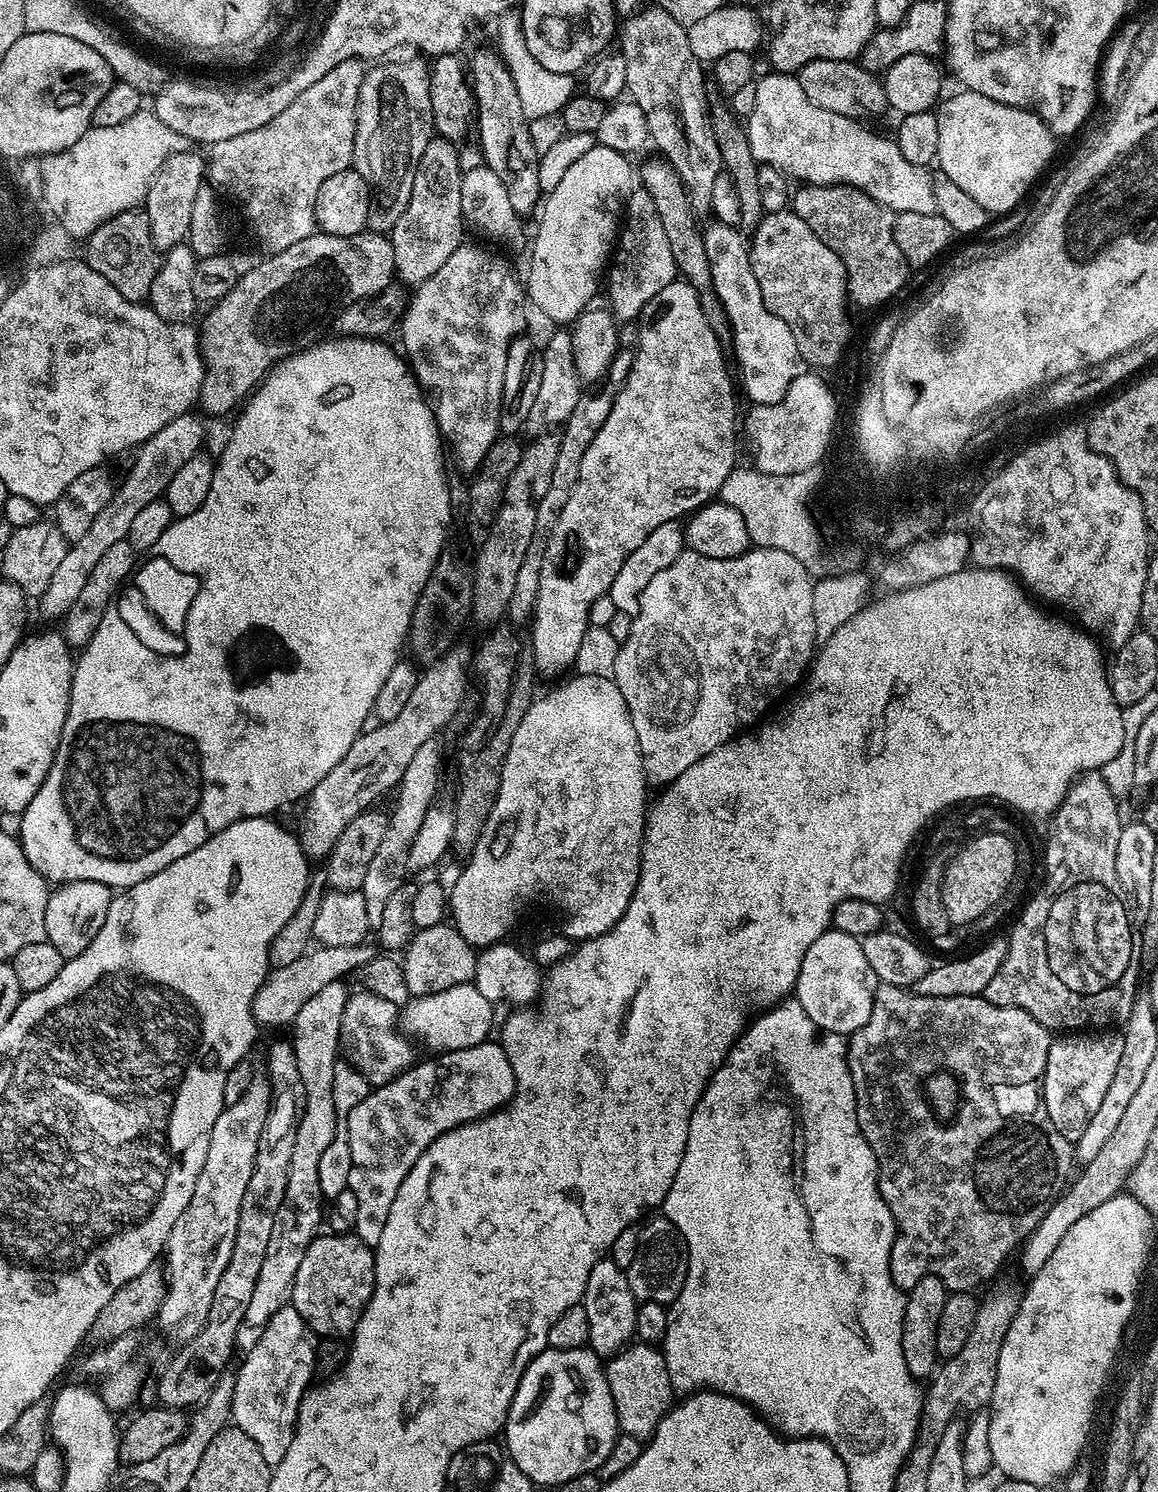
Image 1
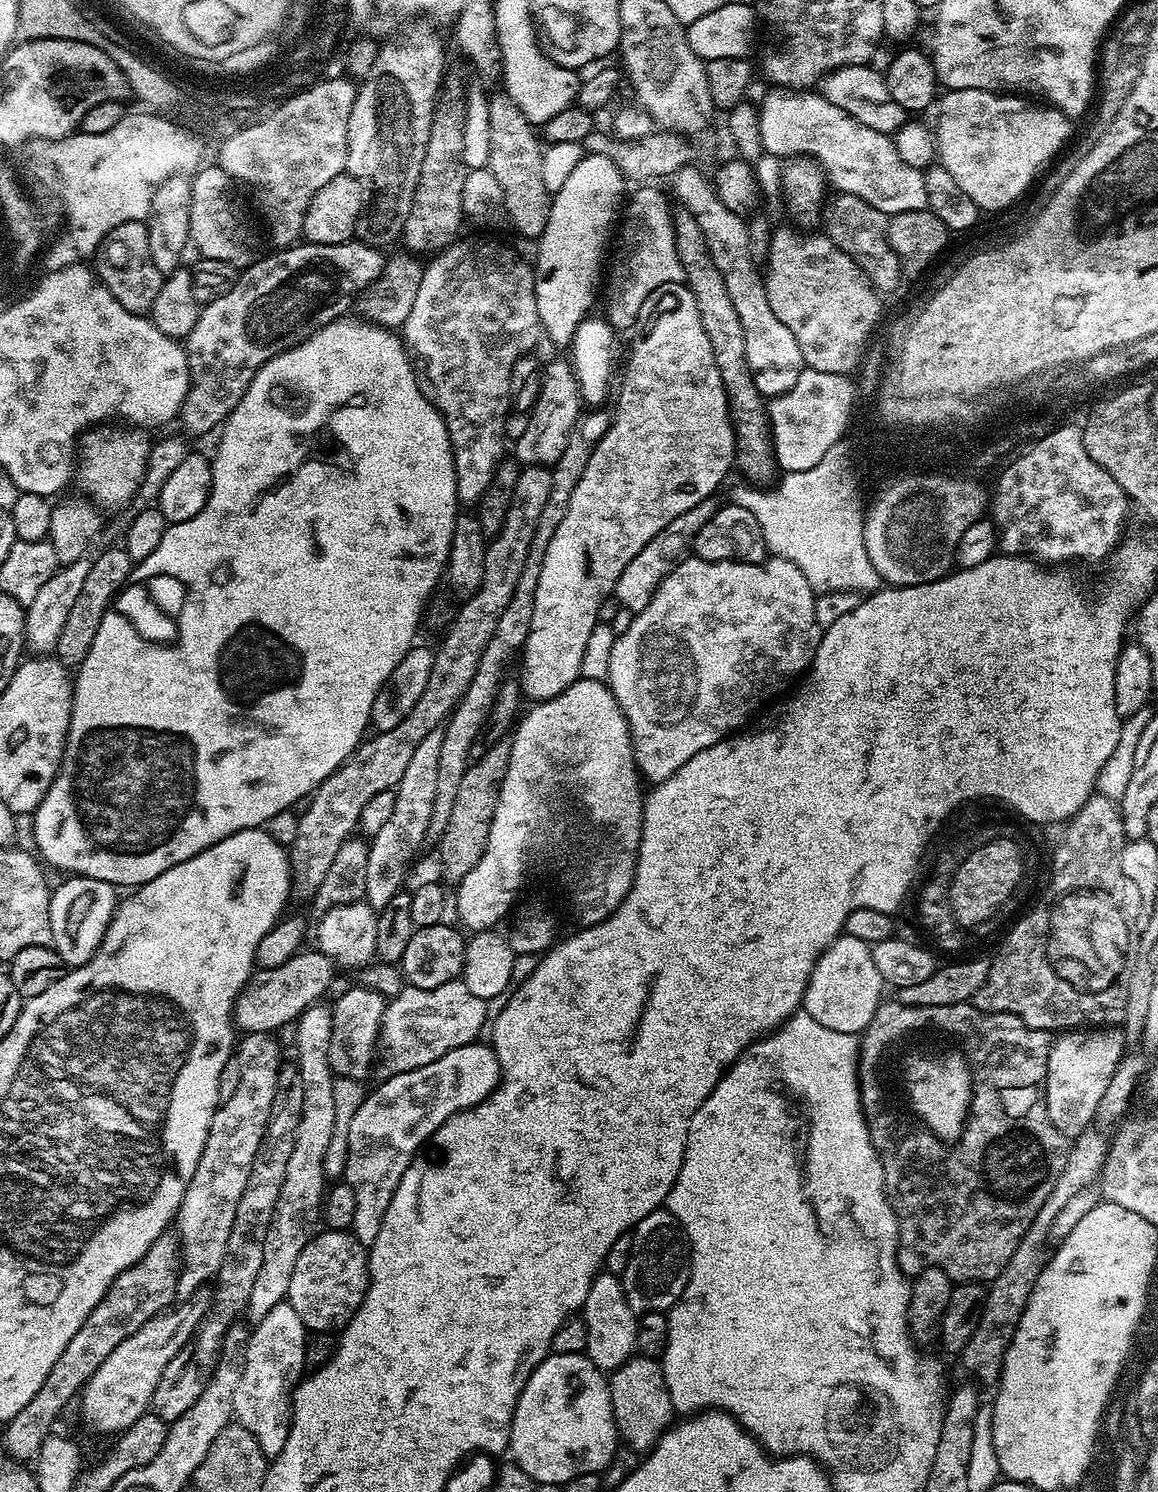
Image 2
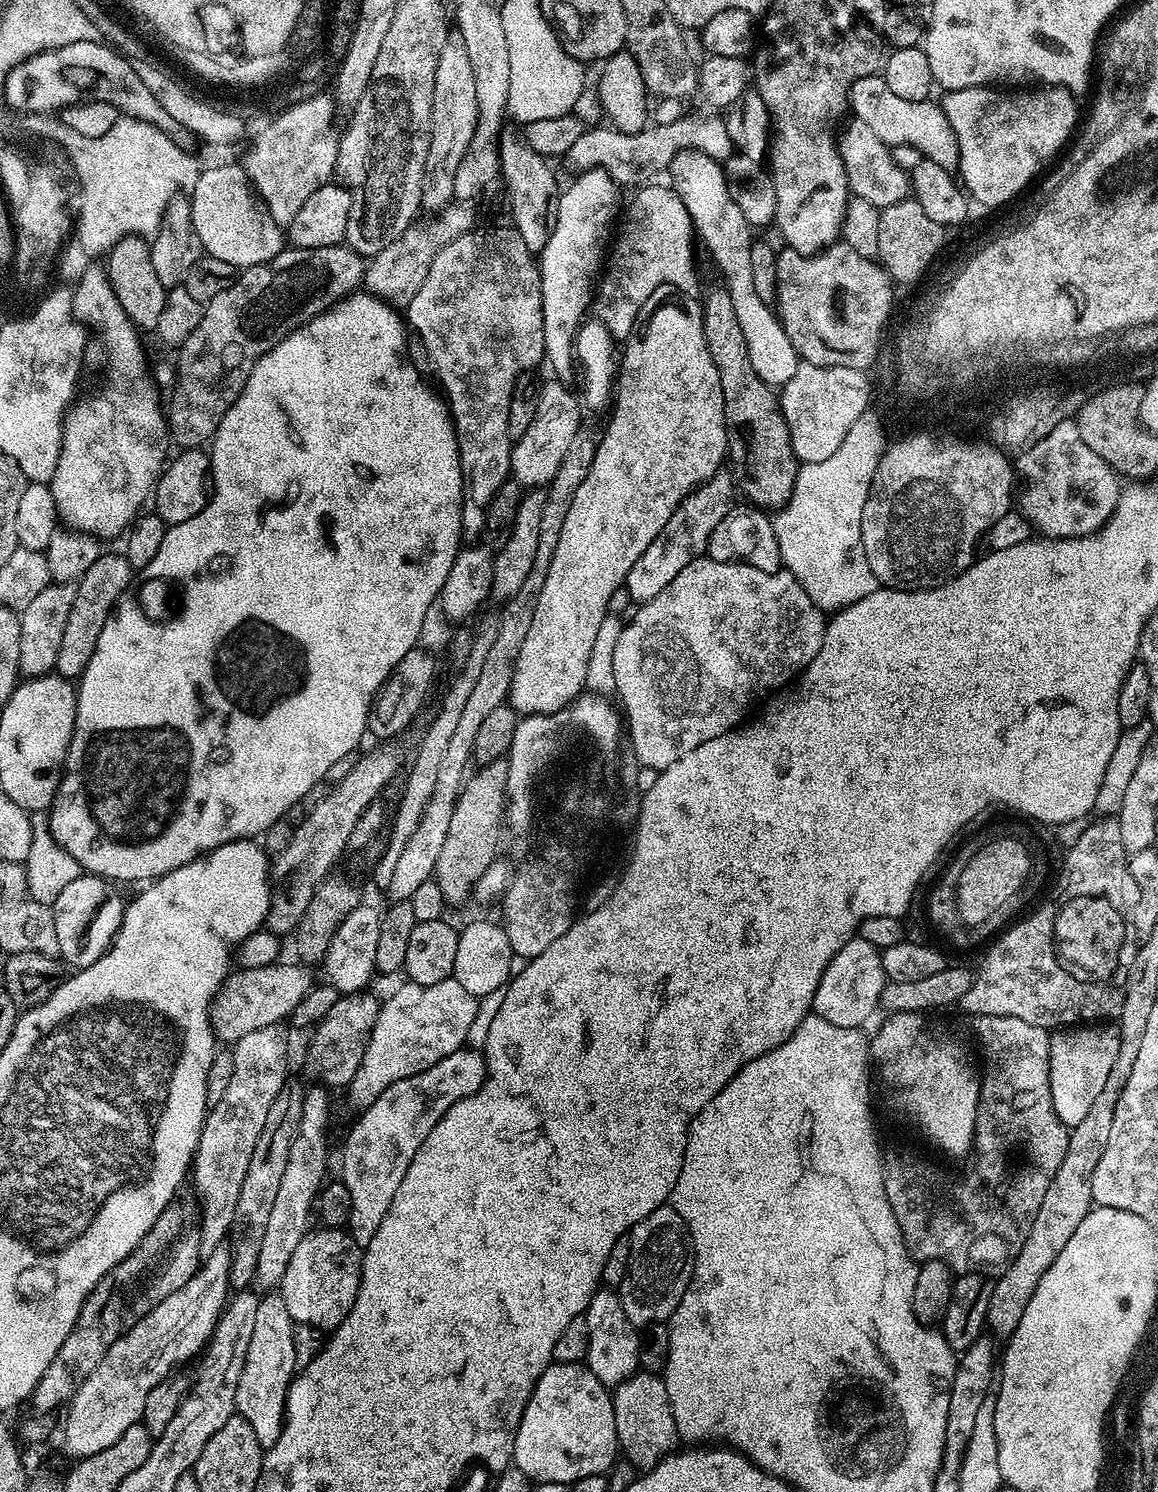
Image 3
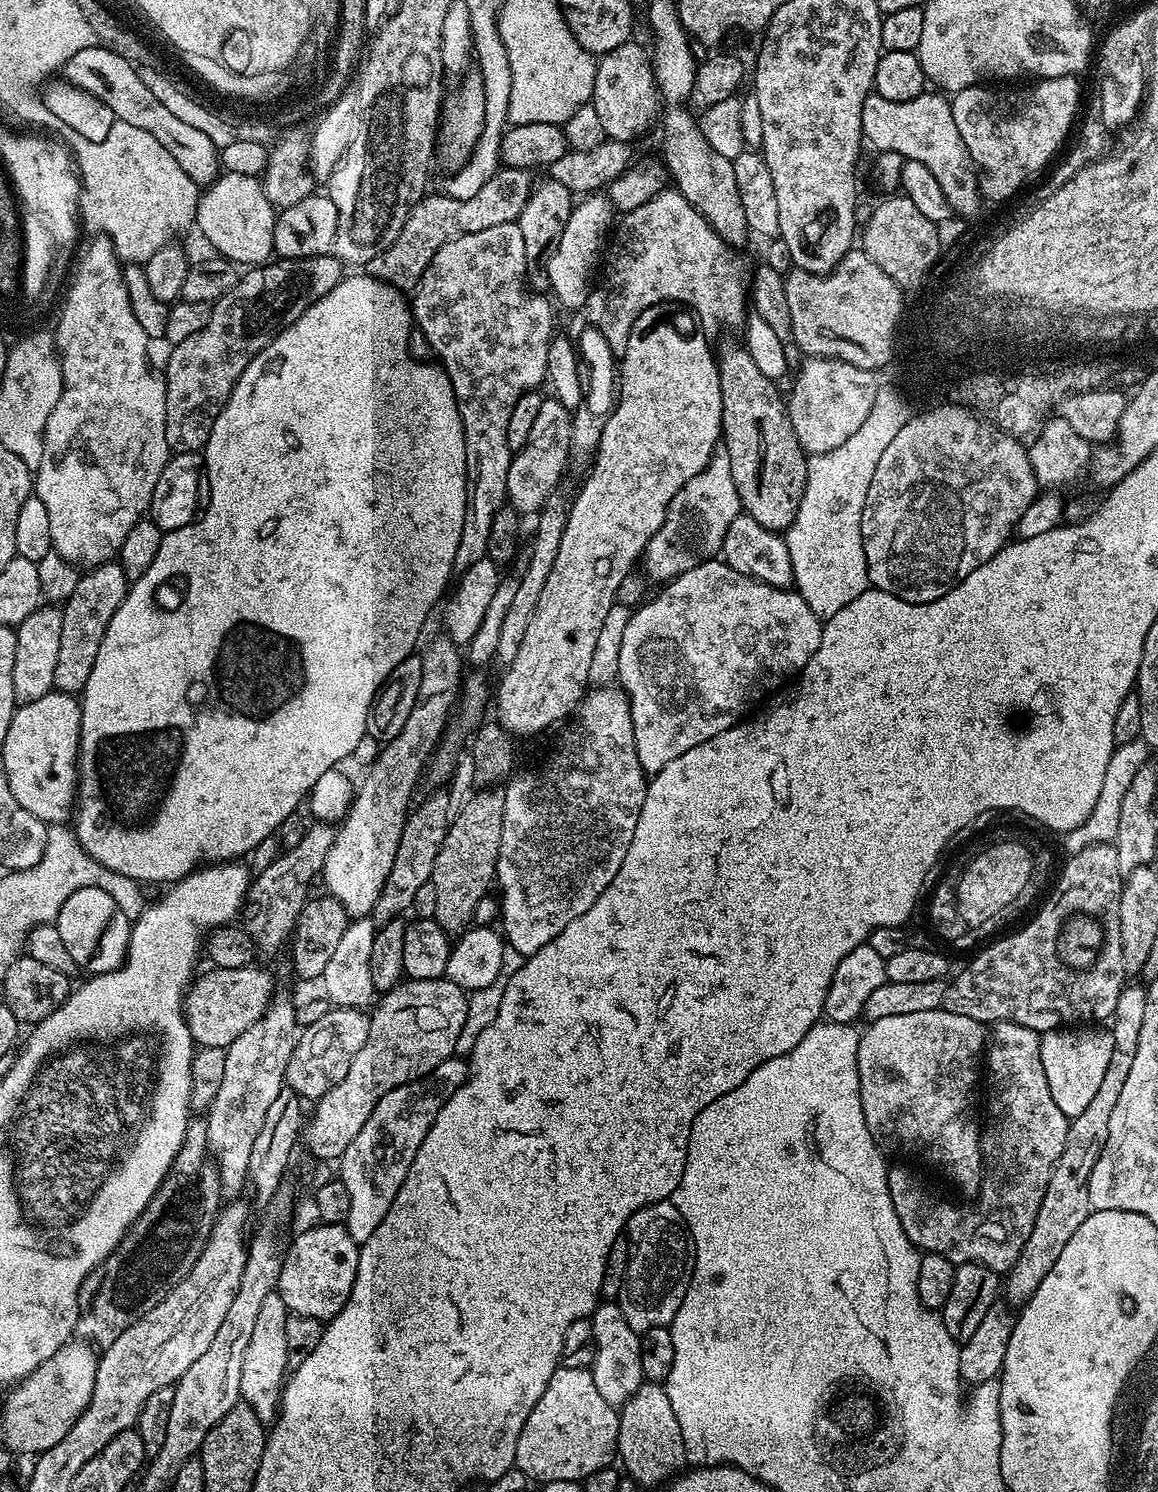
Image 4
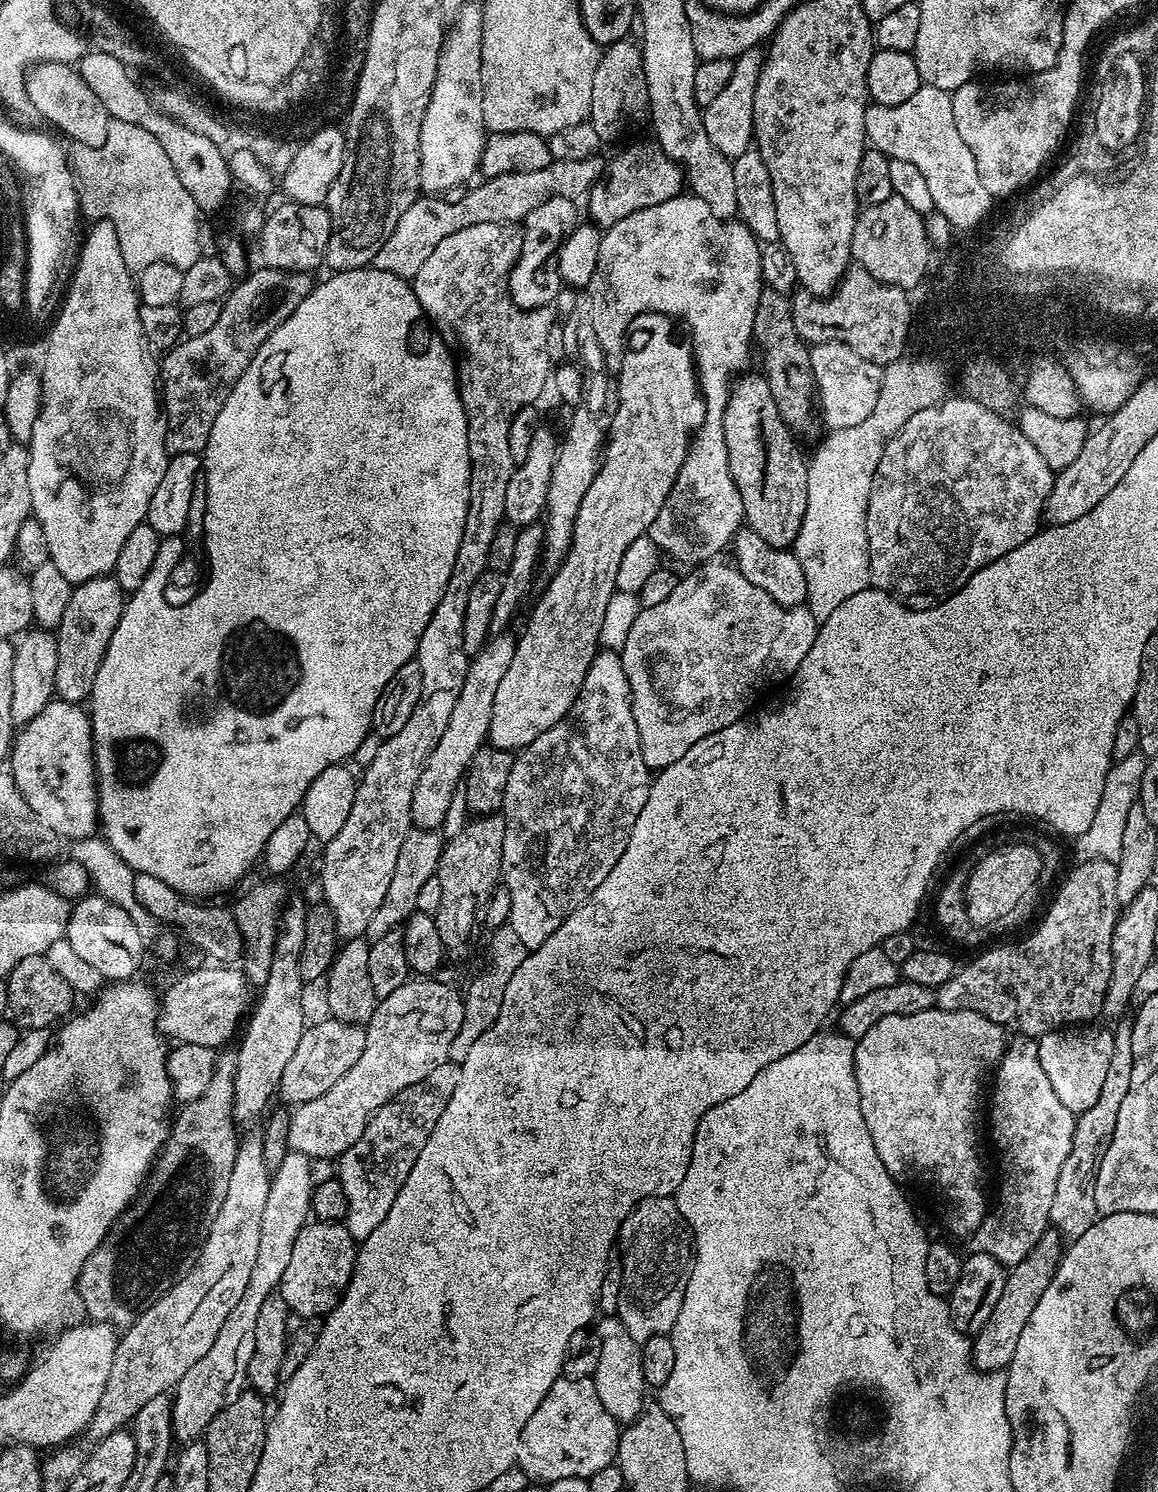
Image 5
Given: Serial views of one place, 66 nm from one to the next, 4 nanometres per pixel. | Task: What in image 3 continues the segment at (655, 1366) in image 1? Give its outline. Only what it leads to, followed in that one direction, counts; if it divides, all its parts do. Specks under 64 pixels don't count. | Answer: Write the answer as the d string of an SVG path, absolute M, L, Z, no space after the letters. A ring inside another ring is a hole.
M638 1370L621 1384L615 1385L612 1405L619 1451L623 1459L631 1462L637 1470L655 1468L677 1447L678 1433L663 1375Z

